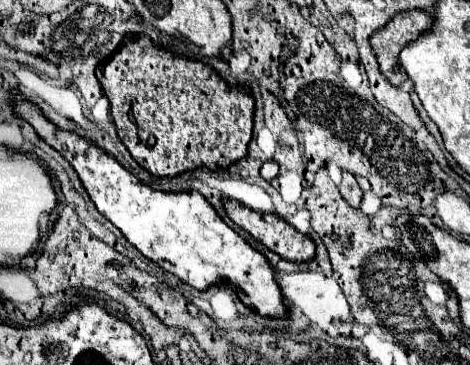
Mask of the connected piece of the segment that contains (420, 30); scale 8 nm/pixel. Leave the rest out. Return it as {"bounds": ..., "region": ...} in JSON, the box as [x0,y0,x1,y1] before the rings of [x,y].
{"bounds":[372,9,434,87],"region":[[[412,9],[394,15],[394,19],[382,31],[374,33],[372,47],[374,53],[378,55],[380,71],[390,83],[394,83],[394,87],[400,87],[408,79],[406,71],[398,61],[402,47],[406,47],[408,43],[416,41],[426,31],[430,31],[432,23],[434,23],[432,13]]]}

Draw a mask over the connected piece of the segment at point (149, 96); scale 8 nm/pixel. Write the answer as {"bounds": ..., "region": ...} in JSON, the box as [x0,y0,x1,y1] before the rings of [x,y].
{"bounds":[98,35,254,177],"region":[[[126,35],[124,41],[120,43],[120,47],[114,51],[114,55],[100,63],[98,65],[98,81],[102,83],[102,89],[104,89],[104,95],[110,99],[110,111],[112,111],[112,119],[114,119],[114,125],[118,129],[118,137],[122,139],[122,143],[126,145],[126,149],[132,153],[132,157],[144,167],[148,169],[152,175],[158,175],[158,177],[174,177],[174,175],[180,175],[188,169],[196,169],[196,167],[208,167],[208,169],[218,169],[226,163],[236,163],[240,161],[242,157],[246,157],[248,153],[248,143],[252,139],[252,125],[254,125],[254,97],[250,93],[250,89],[246,85],[242,87],[230,87],[218,73],[214,67],[202,63],[202,61],[192,61],[192,59],[186,59],[182,55],[176,55],[164,47],[158,47],[152,43],[152,39],[148,35]]]}

